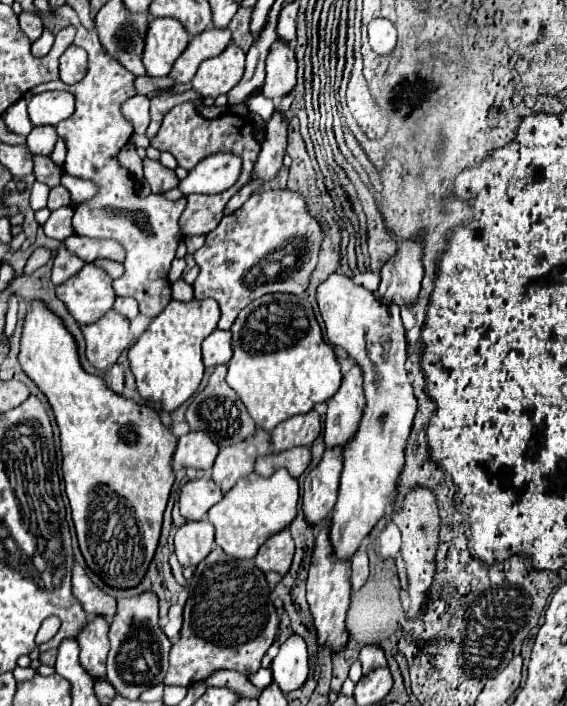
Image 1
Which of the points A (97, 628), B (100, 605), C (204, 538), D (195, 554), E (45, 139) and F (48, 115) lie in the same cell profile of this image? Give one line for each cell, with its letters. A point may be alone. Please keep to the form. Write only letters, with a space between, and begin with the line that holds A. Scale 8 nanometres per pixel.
A
B
C D
E
F

